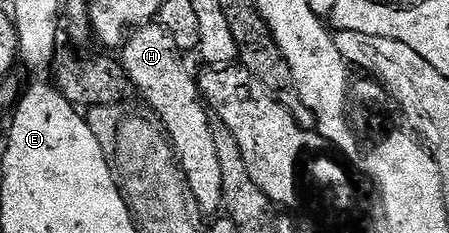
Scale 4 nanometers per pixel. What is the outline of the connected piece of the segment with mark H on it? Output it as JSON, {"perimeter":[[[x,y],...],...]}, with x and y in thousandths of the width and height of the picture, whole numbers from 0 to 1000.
{"perimeter":[[[334,90],[290,133],[265,232],[267,283],[296,352],[303,403],[332,438],[330,472],[367,549],[450,923],[481,927],[501,863],[497,742],[488,730],[488,670],[479,657],[468,481],[443,403],[441,343],[412,275],[414,240],[390,193],[381,142],[372,142],[372,124],[363,124],[350,90]]]}

